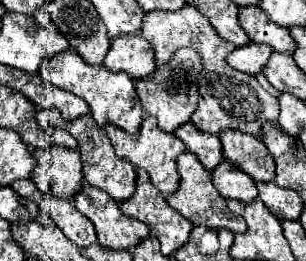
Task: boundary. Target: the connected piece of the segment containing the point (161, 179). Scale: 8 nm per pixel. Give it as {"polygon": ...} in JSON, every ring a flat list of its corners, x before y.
{"polygon":[[146,116,144,122,142,122,142,128,140,128,140,136,134,138,126,132,122,132,120,128,116,126,106,126,106,132,108,132,108,138,114,146,114,152,118,158,124,158,128,162,132,162,136,168,144,168,148,174,150,174,150,180,152,184,164,194,164,196,170,196,176,192,178,188,178,182,180,182,180,176,176,172,176,158,186,150,186,146,182,144,182,140,178,140,174,134,166,134,158,128,154,116]]}

